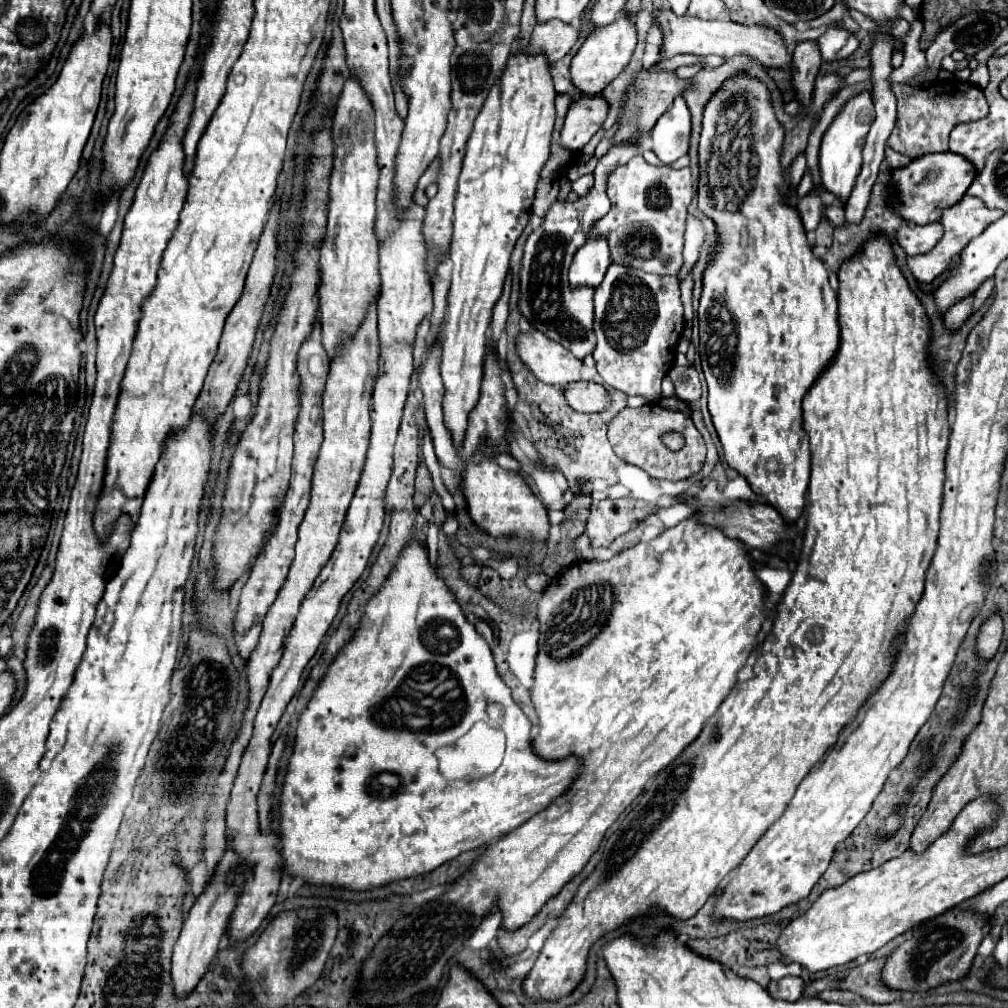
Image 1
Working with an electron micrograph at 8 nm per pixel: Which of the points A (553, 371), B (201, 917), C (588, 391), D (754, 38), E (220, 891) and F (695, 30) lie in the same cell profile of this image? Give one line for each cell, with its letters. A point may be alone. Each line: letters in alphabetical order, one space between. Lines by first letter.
A
B E
C
D F

